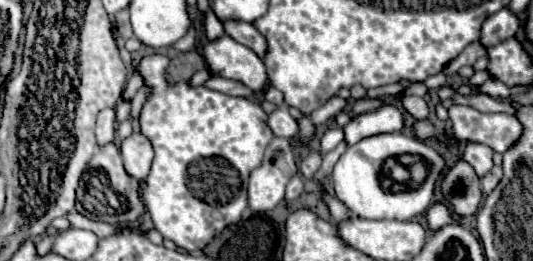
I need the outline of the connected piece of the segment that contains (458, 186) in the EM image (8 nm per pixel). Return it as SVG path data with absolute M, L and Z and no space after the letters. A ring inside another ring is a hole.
M466 160L454 162L442 176L440 182L442 196L446 204L454 210L458 216L470 216L476 214L480 202L482 202L482 188L480 188L480 178L466 164Z

